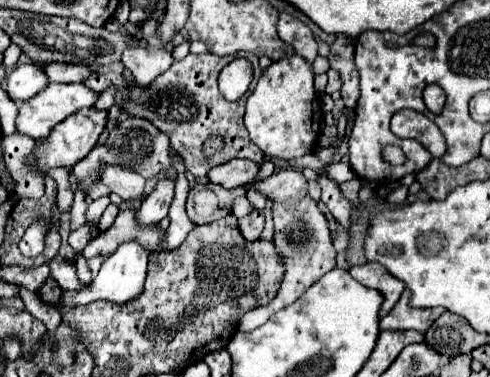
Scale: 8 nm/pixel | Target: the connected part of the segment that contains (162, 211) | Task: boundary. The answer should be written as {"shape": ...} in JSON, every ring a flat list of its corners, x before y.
{"shape":[[161,180,157,184,155,192,145,198,145,202,141,204,139,210,135,210,135,222,143,228,159,224,167,216,167,210,169,210,171,198,173,198,173,188,175,188,175,184,171,180]]}

